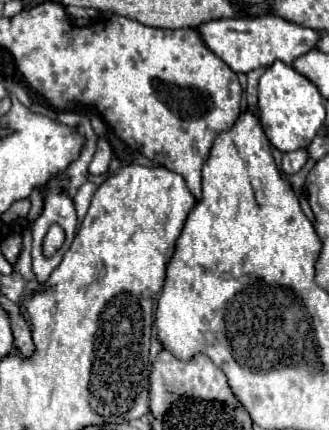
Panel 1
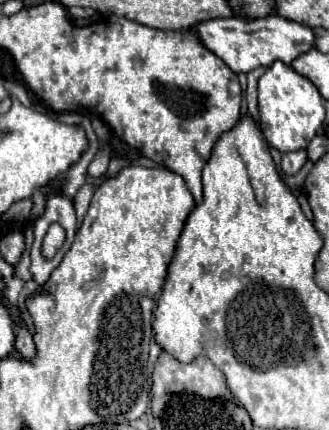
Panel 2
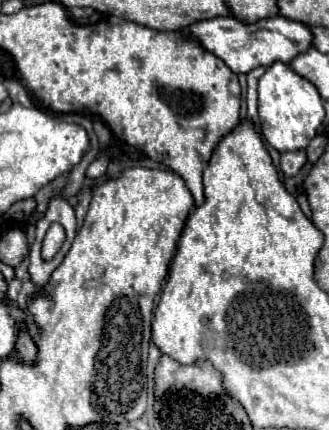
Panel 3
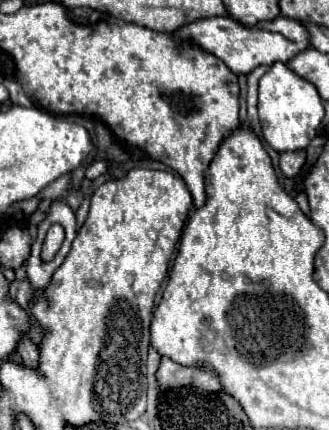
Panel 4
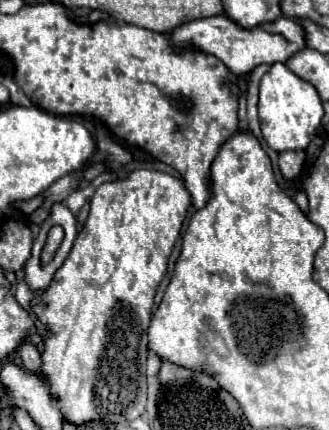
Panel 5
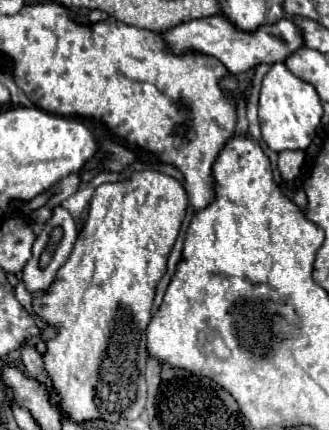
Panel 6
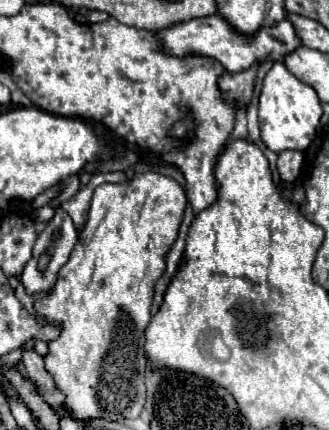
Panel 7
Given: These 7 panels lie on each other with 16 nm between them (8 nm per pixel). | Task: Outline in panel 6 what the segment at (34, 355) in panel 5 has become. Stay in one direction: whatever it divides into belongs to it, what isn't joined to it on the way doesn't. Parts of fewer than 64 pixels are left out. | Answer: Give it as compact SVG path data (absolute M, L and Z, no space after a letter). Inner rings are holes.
M22 346L22 362L24 362L24 366L26 366L26 372L28 372L36 382L40 382L40 384L46 388L48 400L50 400L50 402L60 402L62 398L60 398L60 394L54 392L54 388L52 388L52 380L50 380L50 376L48 376L46 370L44 370L42 356L40 356L32 346Z

